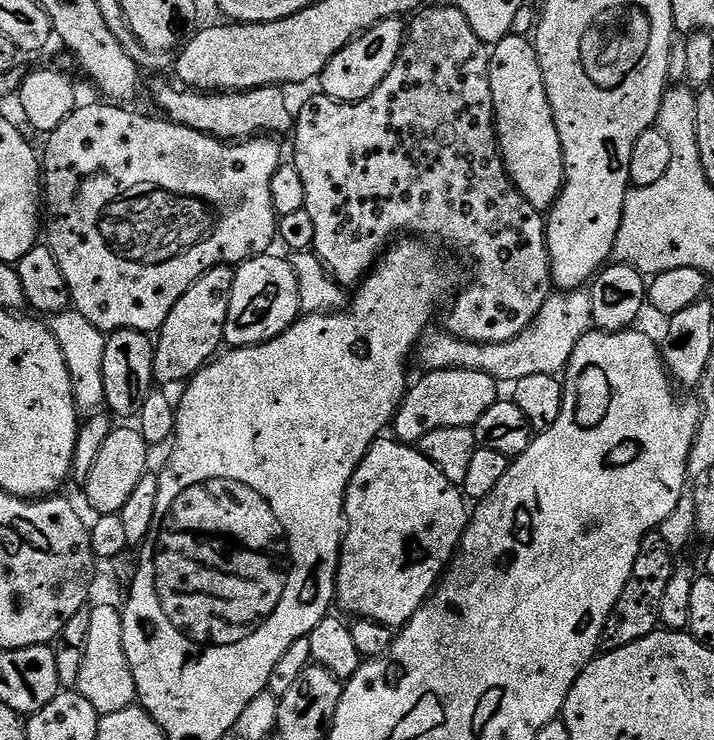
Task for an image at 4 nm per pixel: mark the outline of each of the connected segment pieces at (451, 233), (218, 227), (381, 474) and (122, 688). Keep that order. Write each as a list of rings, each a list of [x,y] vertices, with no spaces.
[[[428,6],[416,18],[413,24],[407,25],[404,45],[390,74],[382,78],[382,86],[378,86],[378,90],[374,90],[370,98],[362,98],[356,104],[342,104],[334,103],[329,96],[317,94],[301,106],[300,112],[298,108],[295,113],[296,157],[294,157],[294,163],[299,176],[302,177],[302,187],[306,189],[304,208],[314,221],[312,248],[316,257],[332,273],[336,283],[345,290],[352,290],[376,267],[376,262],[385,249],[393,243],[394,238],[401,234],[415,234],[417,237],[431,238],[433,241],[441,240],[446,247],[469,256],[476,263],[476,273],[472,276],[472,284],[466,285],[461,290],[456,305],[448,312],[447,332],[463,340],[483,344],[509,341],[510,338],[522,334],[526,326],[530,326],[538,310],[542,310],[548,297],[554,292],[552,263],[548,257],[548,243],[544,233],[546,220],[541,209],[530,206],[530,202],[522,198],[522,194],[514,187],[512,179],[504,168],[504,159],[500,157],[500,145],[496,142],[496,117],[492,115],[492,95],[488,77],[489,45],[484,44],[482,38],[474,34],[474,30],[470,30],[470,22],[466,22],[466,14],[462,14],[462,10],[458,10],[455,6],[448,6],[448,8]]]
[[[100,102],[104,104],[88,104],[78,106],[70,114],[70,118],[66,118],[66,122],[62,122],[62,126],[58,126],[58,130],[47,133],[46,140],[48,145],[45,146],[44,152],[42,148],[42,196],[46,201],[46,208],[52,213],[46,216],[46,236],[48,232],[48,240],[46,246],[54,254],[54,258],[58,258],[58,266],[62,266],[62,274],[66,274],[66,286],[72,295],[71,307],[82,314],[82,318],[86,318],[86,322],[90,322],[98,331],[105,334],[111,334],[118,330],[138,330],[149,334],[159,333],[160,328],[166,322],[166,318],[170,318],[170,310],[174,310],[174,306],[178,302],[178,298],[182,298],[182,294],[186,294],[186,290],[190,290],[190,286],[194,286],[194,282],[198,282],[198,278],[202,278],[202,274],[206,274],[211,268],[215,268],[218,264],[227,264],[229,266],[239,266],[245,260],[252,260],[255,256],[263,256],[269,251],[268,248],[278,236],[278,217],[274,210],[274,202],[270,198],[270,178],[274,178],[274,174],[279,170],[282,157],[280,157],[280,148],[275,144],[275,139],[269,138],[267,135],[261,134],[251,140],[241,140],[239,142],[229,142],[220,140],[217,136],[207,136],[198,130],[190,130],[181,124],[174,124],[167,118],[159,118],[155,120],[152,116],[139,116],[136,112],[127,112],[127,107],[117,106],[112,102]]]
[[[381,438],[372,443],[372,449],[365,454],[362,458],[362,462],[358,466],[358,470],[352,476],[352,481],[348,483],[348,492],[344,495],[344,518],[346,521],[346,527],[342,532],[342,543],[340,545],[340,569],[336,571],[336,586],[338,589],[338,604],[341,604],[348,612],[353,612],[351,615],[356,618],[363,618],[366,620],[377,620],[386,625],[387,628],[393,630],[399,630],[408,623],[410,618],[414,618],[416,611],[424,605],[425,600],[432,595],[438,581],[443,577],[447,567],[452,562],[453,556],[456,554],[456,549],[460,547],[460,539],[464,536],[464,529],[468,526],[468,521],[470,519],[470,504],[466,499],[463,491],[454,482],[450,482],[450,478],[446,478],[446,474],[442,474],[442,470],[438,470],[438,466],[434,466],[434,462],[430,462],[430,458],[426,458],[421,454],[419,447],[413,446],[411,444],[401,444],[399,440],[395,438]]]
[[[114,606],[92,608],[87,616],[88,637],[84,640],[84,657],[80,660],[80,673],[76,676],[75,687],[80,696],[86,698],[86,702],[90,702],[90,706],[94,706],[94,710],[101,716],[118,714],[118,710],[133,707],[138,700],[130,662],[122,646],[124,618],[121,609]]]

